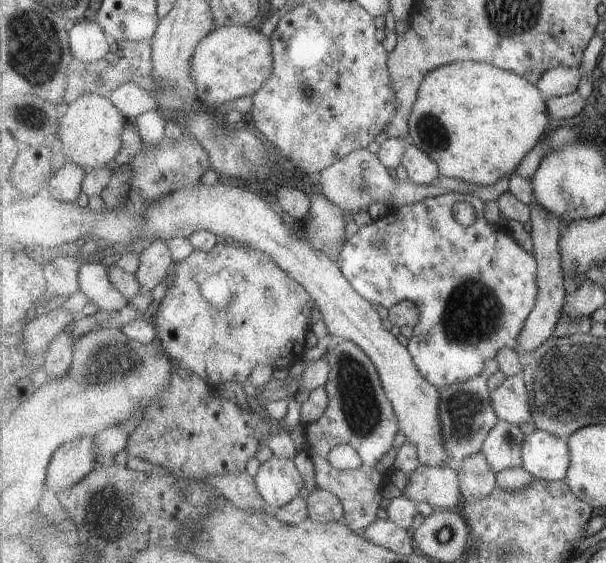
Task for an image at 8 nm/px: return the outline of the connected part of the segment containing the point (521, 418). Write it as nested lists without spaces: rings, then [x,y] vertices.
[[[522,375],[507,377],[491,391],[491,400],[501,420],[526,429],[533,426],[531,395]]]

